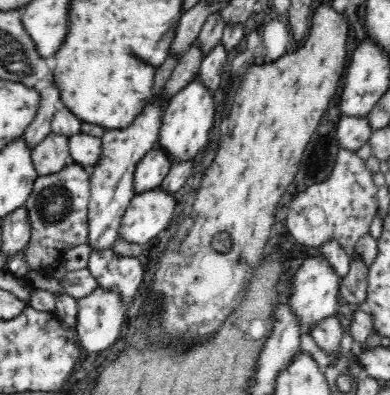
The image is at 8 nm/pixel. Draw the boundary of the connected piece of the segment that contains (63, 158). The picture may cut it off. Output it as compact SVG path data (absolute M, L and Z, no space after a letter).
M53 132L32 149L31 160L37 176L53 175L74 162L67 137Z

